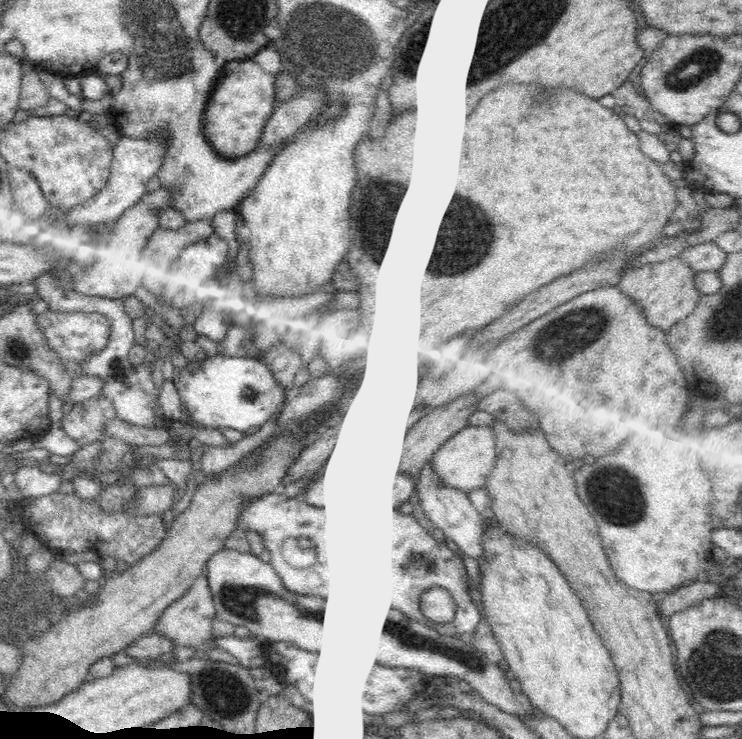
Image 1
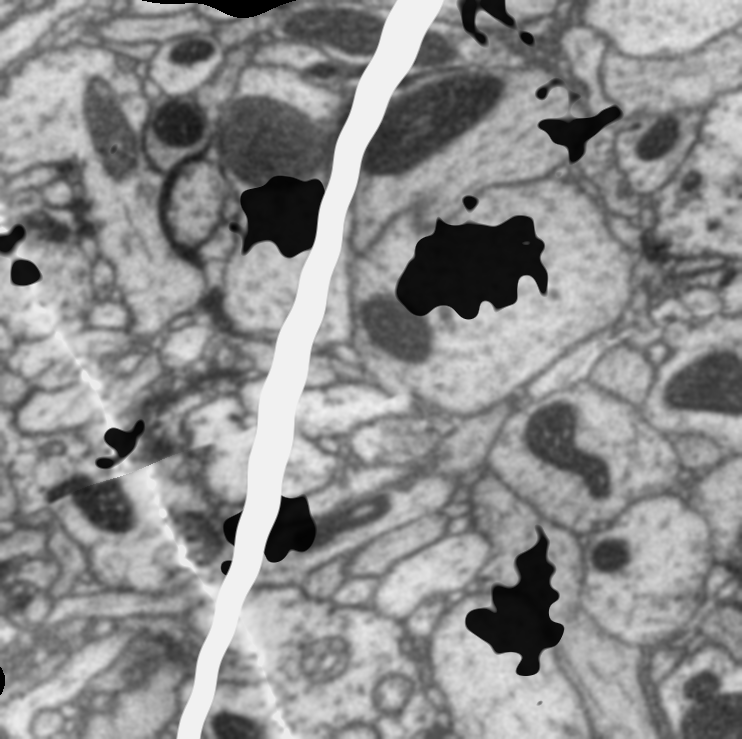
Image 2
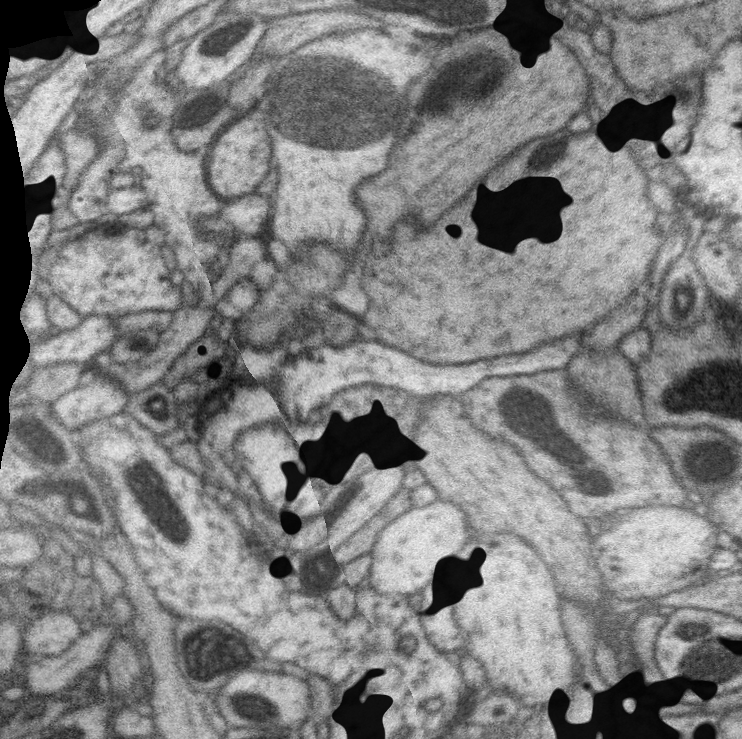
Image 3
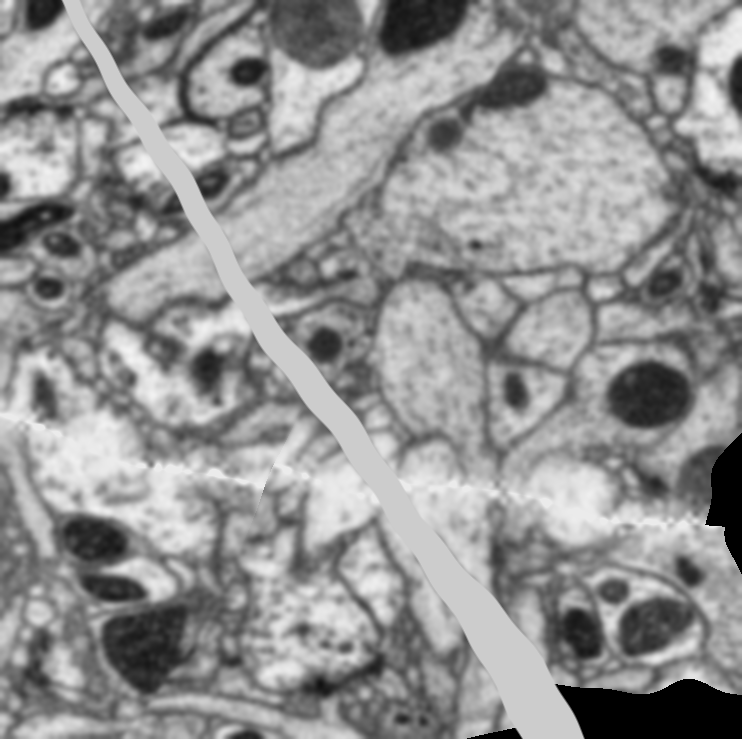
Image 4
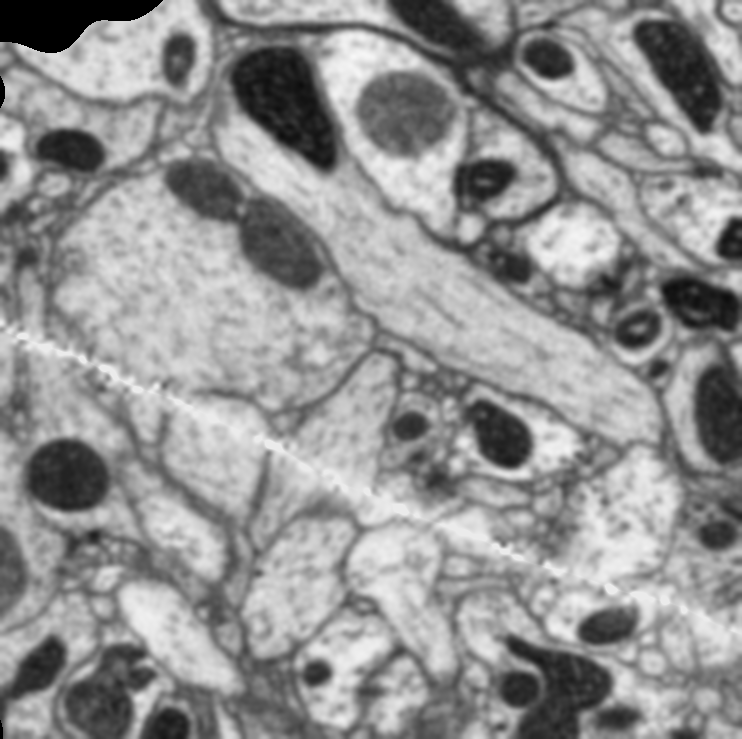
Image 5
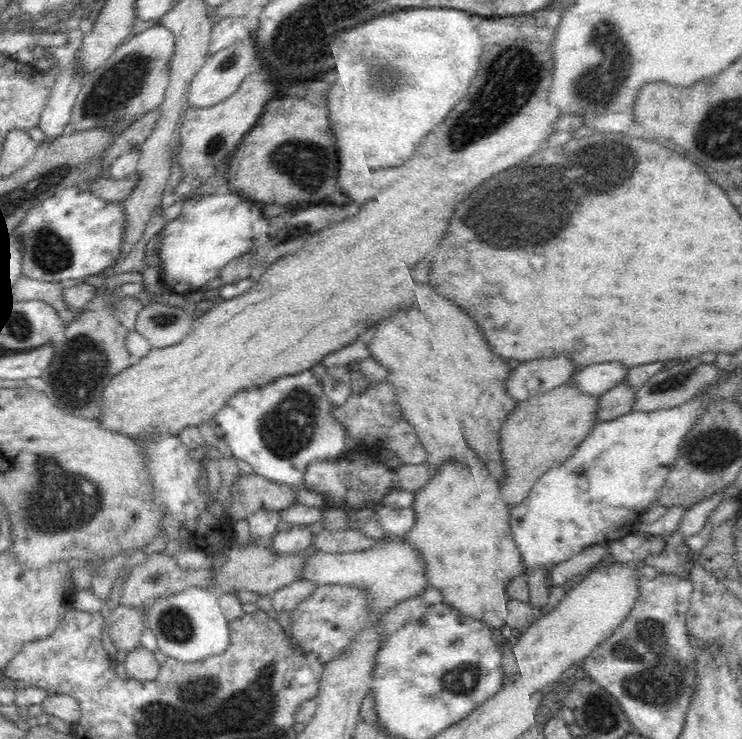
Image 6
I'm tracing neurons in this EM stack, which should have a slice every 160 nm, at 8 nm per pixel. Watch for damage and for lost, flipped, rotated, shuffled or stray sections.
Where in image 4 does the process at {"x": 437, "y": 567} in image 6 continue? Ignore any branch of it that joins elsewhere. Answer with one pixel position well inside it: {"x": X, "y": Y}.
{"x": 444, "y": 505}

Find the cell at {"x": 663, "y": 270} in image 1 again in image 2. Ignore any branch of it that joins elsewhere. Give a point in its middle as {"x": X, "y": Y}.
{"x": 626, "y": 372}

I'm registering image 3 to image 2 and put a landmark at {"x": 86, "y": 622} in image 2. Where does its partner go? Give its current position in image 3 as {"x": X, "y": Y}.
{"x": 155, "y": 621}

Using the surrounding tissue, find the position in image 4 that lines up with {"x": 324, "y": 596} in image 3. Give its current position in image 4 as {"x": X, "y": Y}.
{"x": 243, "y": 496}

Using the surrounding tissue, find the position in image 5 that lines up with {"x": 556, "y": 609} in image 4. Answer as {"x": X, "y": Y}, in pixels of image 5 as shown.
{"x": 180, "y": 699}

